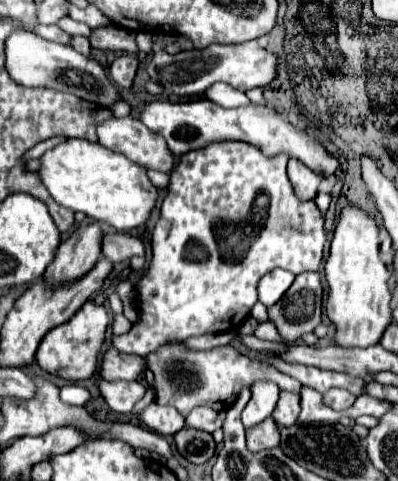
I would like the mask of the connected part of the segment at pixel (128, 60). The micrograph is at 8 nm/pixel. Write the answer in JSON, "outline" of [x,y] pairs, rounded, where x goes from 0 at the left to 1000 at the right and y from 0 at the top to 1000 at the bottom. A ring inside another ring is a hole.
{"outline":[[[304,114],[304,119],[294,119],[294,123],[279,131],[274,156],[279,156],[279,164],[289,168],[294,181],[324,185],[329,173],[334,173],[344,135],[349,135],[349,119],[344,119],[344,114],[334,114],[334,119],[329,119],[329,114]]]}

